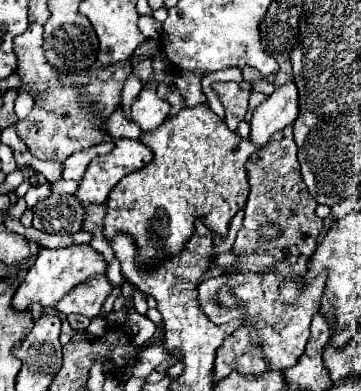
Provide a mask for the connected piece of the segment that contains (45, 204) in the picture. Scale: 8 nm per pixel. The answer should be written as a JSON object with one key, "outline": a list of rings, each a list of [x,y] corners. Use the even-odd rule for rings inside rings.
{"outline":[[[49,195],[33,207],[33,227],[43,233],[75,233],[83,227],[85,207],[75,195]]]}

